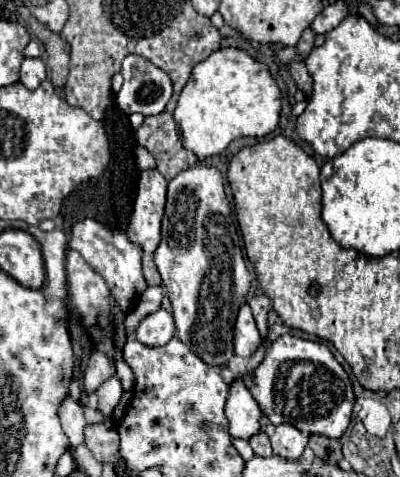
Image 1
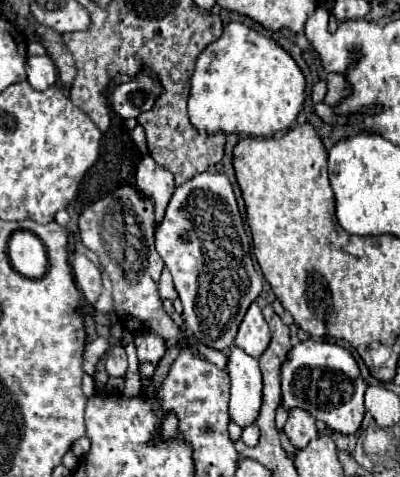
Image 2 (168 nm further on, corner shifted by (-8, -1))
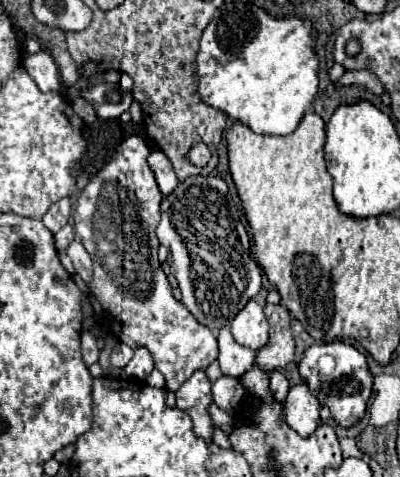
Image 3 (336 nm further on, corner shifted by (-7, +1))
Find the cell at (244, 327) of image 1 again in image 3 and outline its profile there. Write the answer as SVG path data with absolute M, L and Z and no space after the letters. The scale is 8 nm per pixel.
M251 300L231 322L231 334L233 338L251 350L259 350L269 340L269 324L263 314L263 308Z

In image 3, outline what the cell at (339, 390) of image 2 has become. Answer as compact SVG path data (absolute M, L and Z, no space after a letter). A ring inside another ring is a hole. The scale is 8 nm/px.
M329 342L329 344L313 344L309 346L301 360L297 362L297 370L299 370L299 376L301 376L301 382L309 386L311 394L317 396L319 404L321 406L327 406L329 412L331 412L331 418L343 426L343 428L351 428L355 426L363 416L365 416L365 410L367 410L367 402L369 402L369 396L371 396L371 386L373 386L373 376L367 368L367 358L357 350L353 348L351 344L345 344L345 342ZM321 356L333 356L335 360L335 370L329 374L329 376L323 376L319 372L319 358Z

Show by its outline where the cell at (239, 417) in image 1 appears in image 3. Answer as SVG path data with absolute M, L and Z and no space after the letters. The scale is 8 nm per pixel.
M221 328L219 330L219 336L217 336L217 342L219 342L219 366L221 366L221 372L225 376L231 376L231 378L241 378L243 374L247 374L249 370L253 370L253 364L255 364L255 352L249 350L249 348L243 348L239 346L229 328Z

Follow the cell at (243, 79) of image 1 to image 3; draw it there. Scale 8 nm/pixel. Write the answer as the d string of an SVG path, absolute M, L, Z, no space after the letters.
M225 2L203 30L197 54L199 96L225 116L249 126L255 134L291 134L319 90L317 56L313 52L313 28L299 18L271 18L267 12L241 2Z

